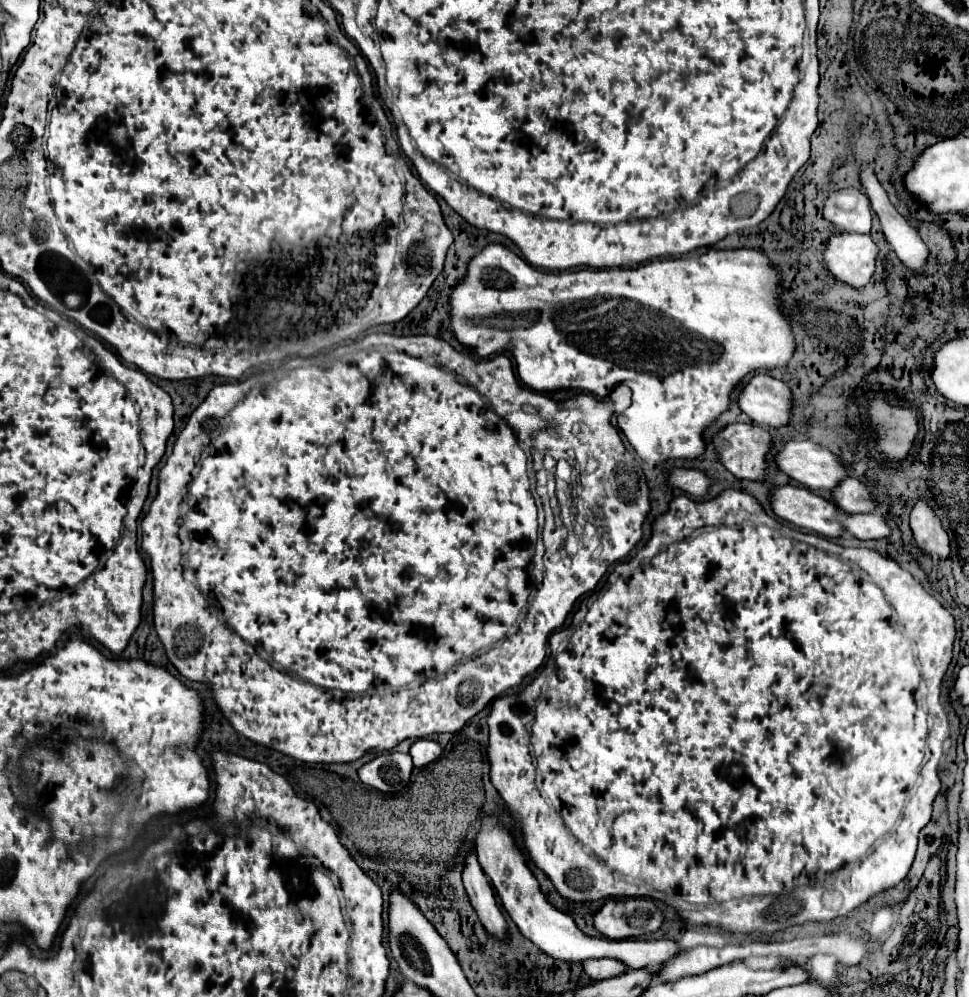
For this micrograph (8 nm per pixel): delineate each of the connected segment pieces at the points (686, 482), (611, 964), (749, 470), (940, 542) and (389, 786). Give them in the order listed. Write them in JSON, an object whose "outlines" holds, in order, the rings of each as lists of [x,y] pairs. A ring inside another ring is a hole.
{"outlines":[[[[674,469],[670,475],[670,485],[702,499],[710,489],[710,479],[696,469]]],[[[592,959],[592,961],[586,961],[582,965],[584,965],[586,975],[596,979],[596,981],[610,979],[610,977],[616,977],[616,975],[622,975],[628,971],[628,967],[616,959]]],[[[728,425],[714,437],[724,467],[738,479],[766,481],[768,453],[772,449],[770,433],[760,425]]],[[[920,499],[910,515],[910,527],[914,531],[914,539],[920,549],[934,555],[936,559],[948,559],[950,555],[950,535],[942,527],[936,511]]],[[[382,753],[358,769],[360,781],[382,793],[400,793],[412,773],[412,757],[408,753]]]]}

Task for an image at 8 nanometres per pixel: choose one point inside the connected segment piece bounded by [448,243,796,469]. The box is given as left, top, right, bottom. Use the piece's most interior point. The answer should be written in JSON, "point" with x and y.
{"point":[684,332]}

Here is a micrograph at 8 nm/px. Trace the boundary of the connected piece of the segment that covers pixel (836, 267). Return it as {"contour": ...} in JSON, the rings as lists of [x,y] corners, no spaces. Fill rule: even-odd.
{"contour":[[[838,233],[832,235],[824,249],[826,269],[852,287],[864,287],[876,269],[878,245],[870,235]]]}

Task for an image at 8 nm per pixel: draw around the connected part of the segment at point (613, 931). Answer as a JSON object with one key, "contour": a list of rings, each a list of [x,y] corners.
{"contour":[[[610,899],[610,903],[606,903],[594,915],[596,929],[608,939],[626,939],[654,933],[664,921],[662,911],[650,899],[616,899],[616,903],[612,901],[614,899]]]}

